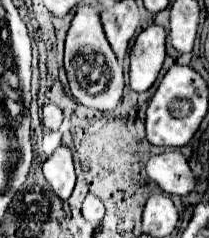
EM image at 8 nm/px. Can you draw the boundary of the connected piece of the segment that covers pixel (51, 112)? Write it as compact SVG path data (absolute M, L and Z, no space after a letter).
M49 103L49 105L43 105L43 113L41 113L41 119L43 119L43 125L51 131L57 131L63 123L63 113L57 105Z

